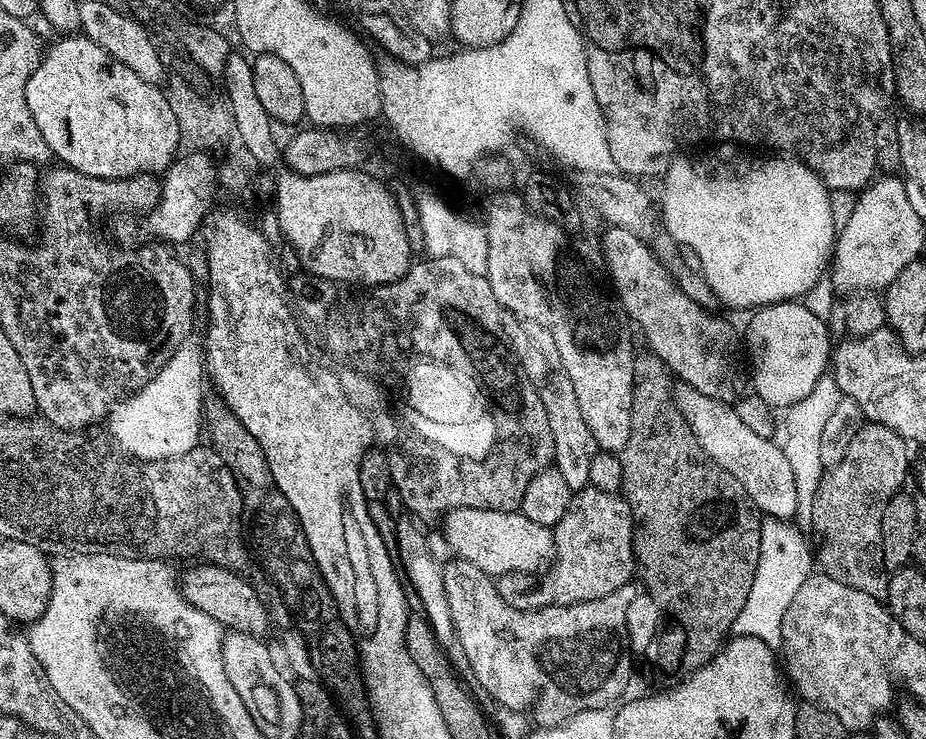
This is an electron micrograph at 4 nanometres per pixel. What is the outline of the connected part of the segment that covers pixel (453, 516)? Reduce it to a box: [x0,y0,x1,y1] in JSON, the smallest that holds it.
[442,507,554,578]

